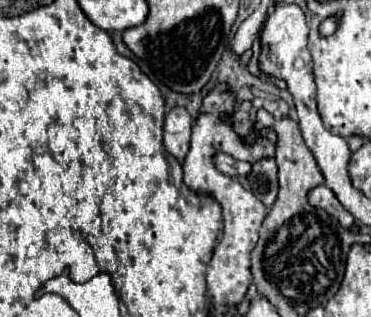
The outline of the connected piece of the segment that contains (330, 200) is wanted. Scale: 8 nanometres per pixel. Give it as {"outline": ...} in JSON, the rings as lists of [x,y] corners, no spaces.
{"outline":[[[318,185],[314,189],[310,189],[308,193],[308,203],[312,207],[320,207],[320,209],[326,209],[330,215],[334,215],[342,227],[350,227],[354,223],[354,217],[350,211],[346,211],[342,207],[342,203],[336,199],[334,191],[328,189],[326,185]]]}

